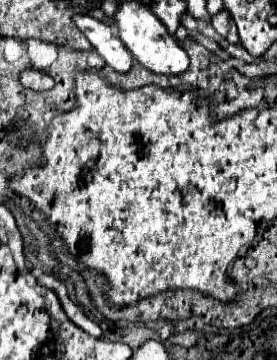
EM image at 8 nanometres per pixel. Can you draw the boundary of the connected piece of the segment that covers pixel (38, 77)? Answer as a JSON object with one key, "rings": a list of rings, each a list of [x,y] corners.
{"rings":[[[25,70],[21,74],[21,84],[25,88],[31,88],[31,90],[49,90],[49,88],[53,88],[53,80],[45,72],[39,72],[39,70]]]}

